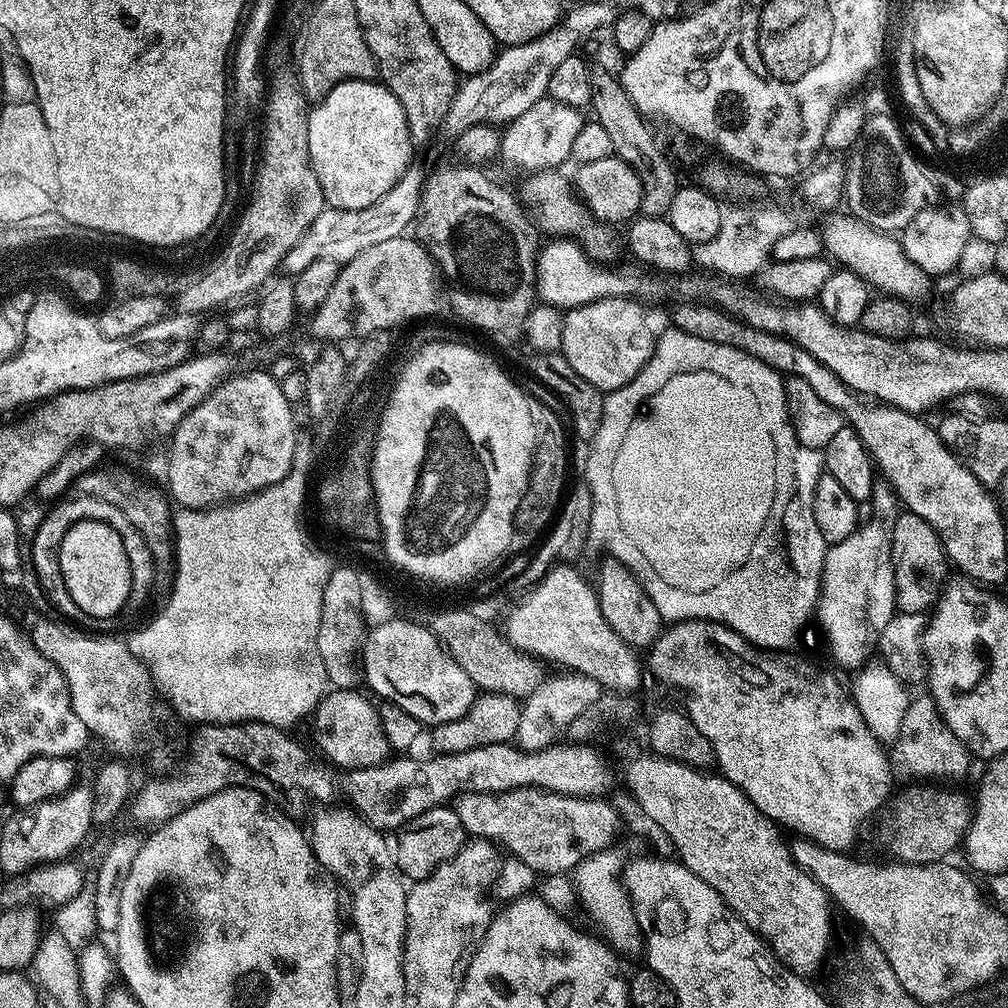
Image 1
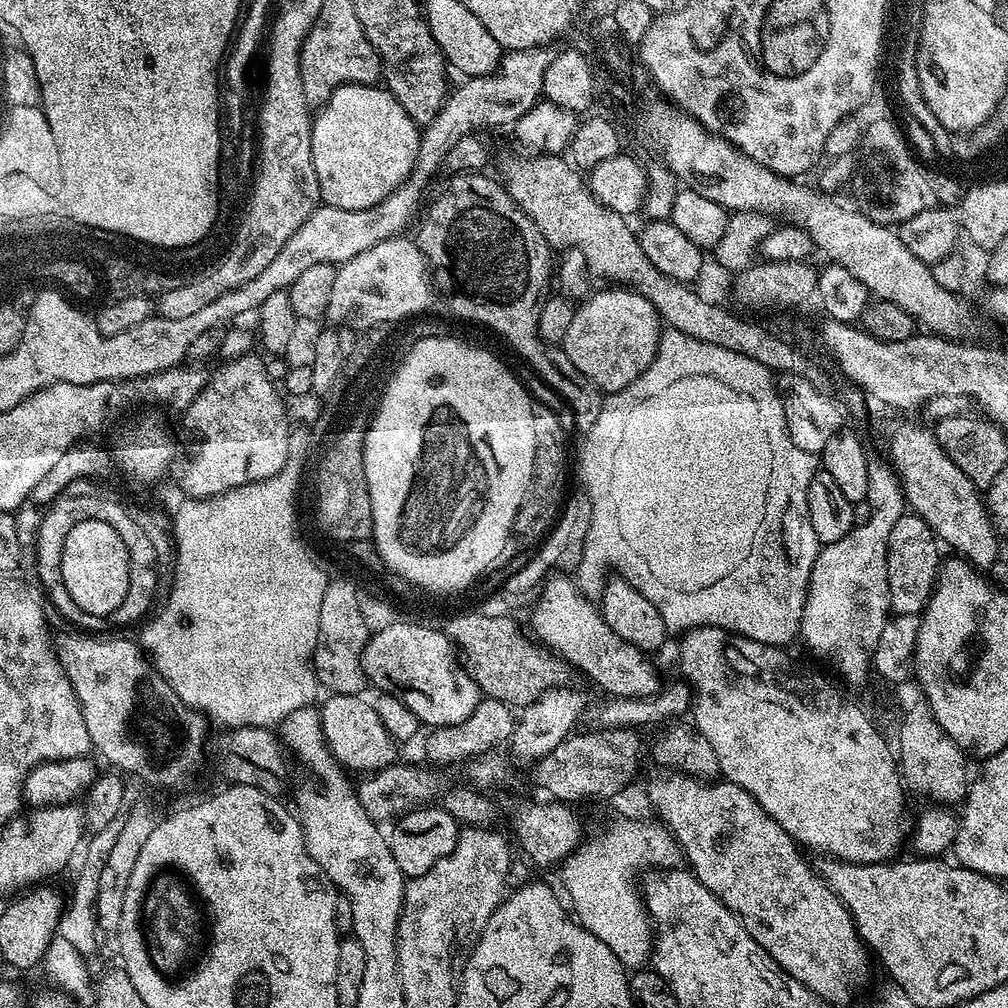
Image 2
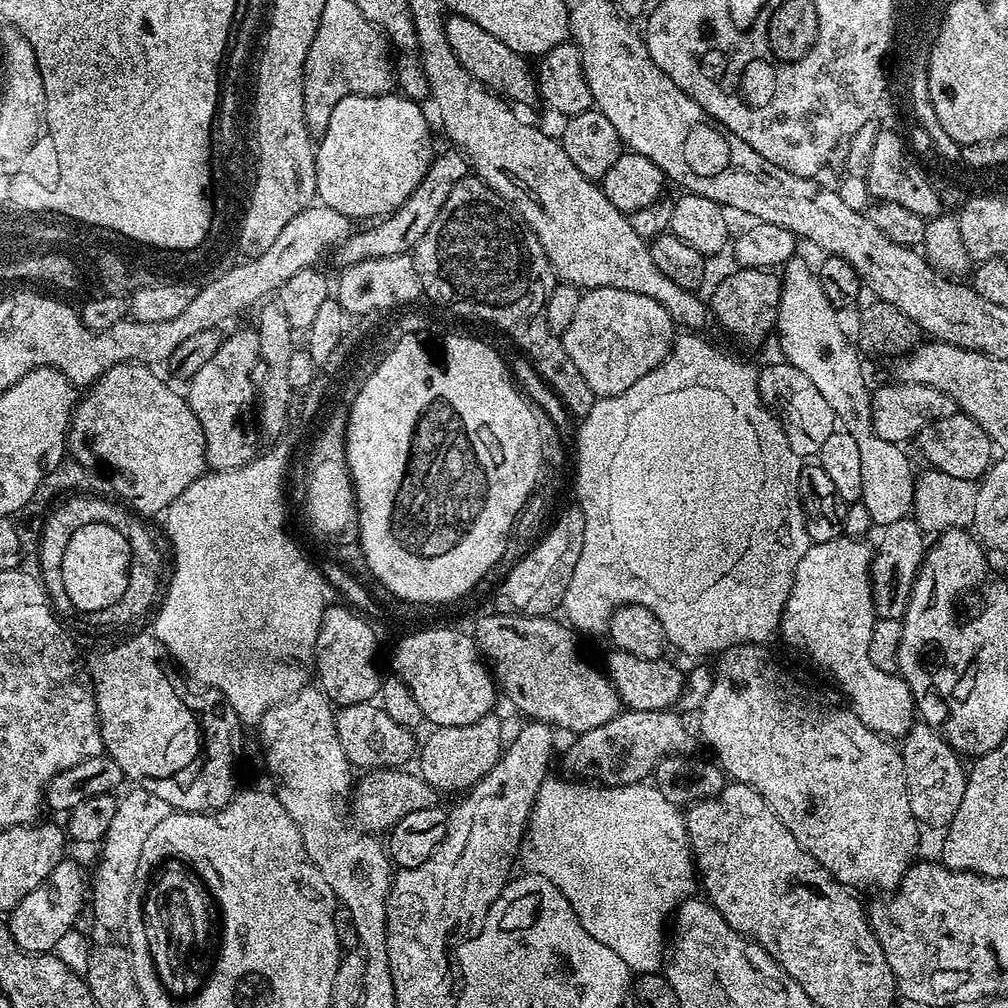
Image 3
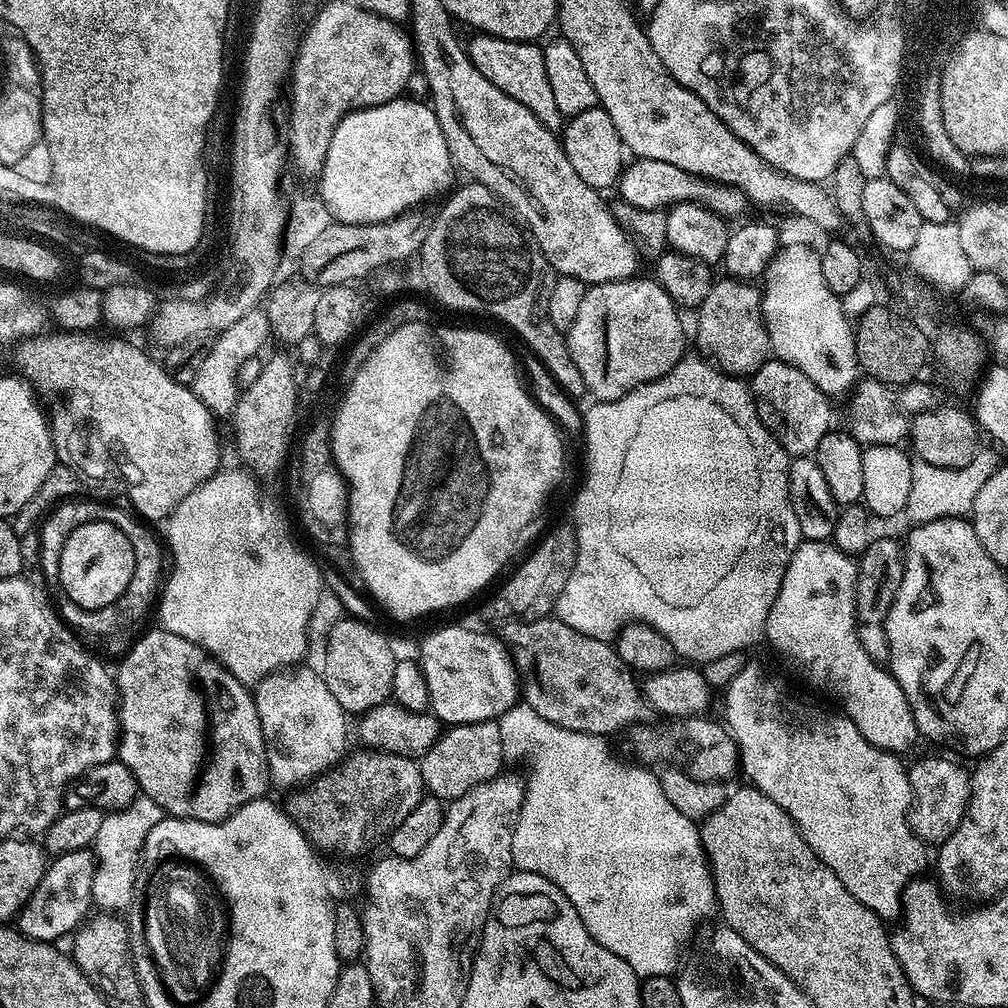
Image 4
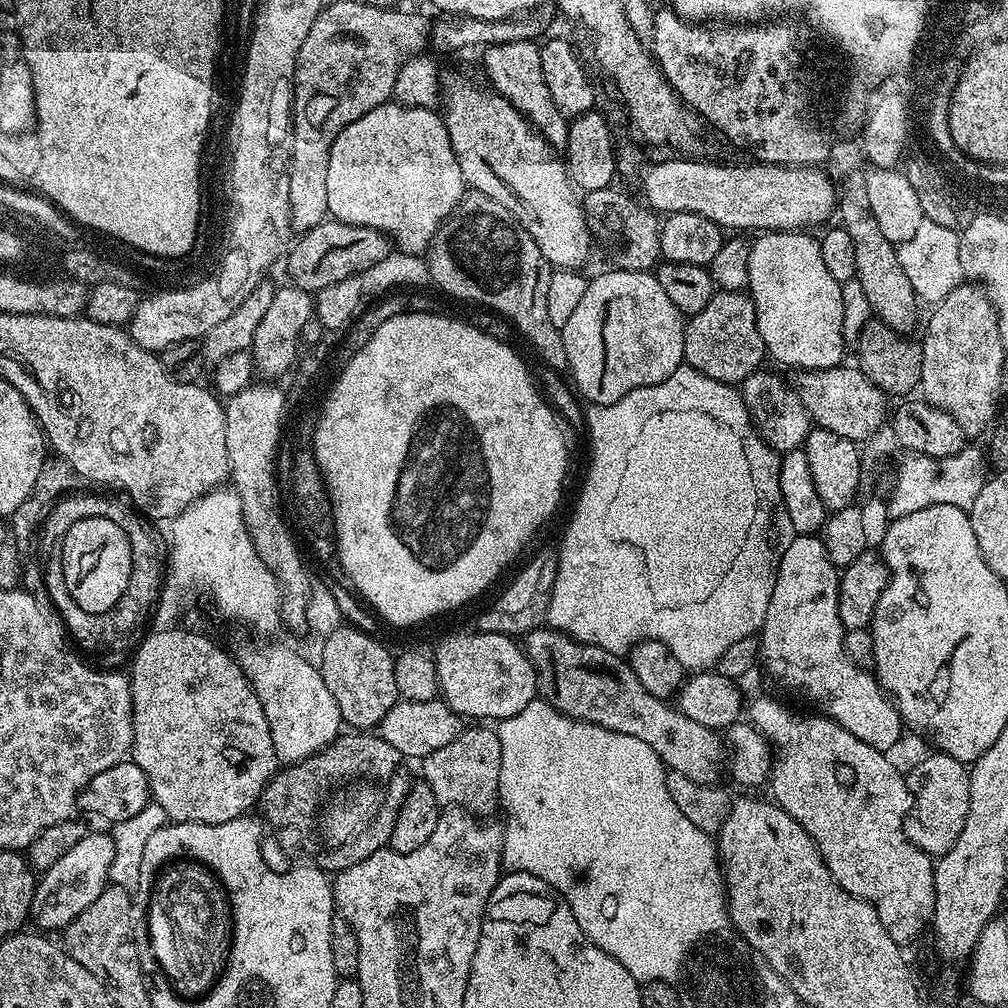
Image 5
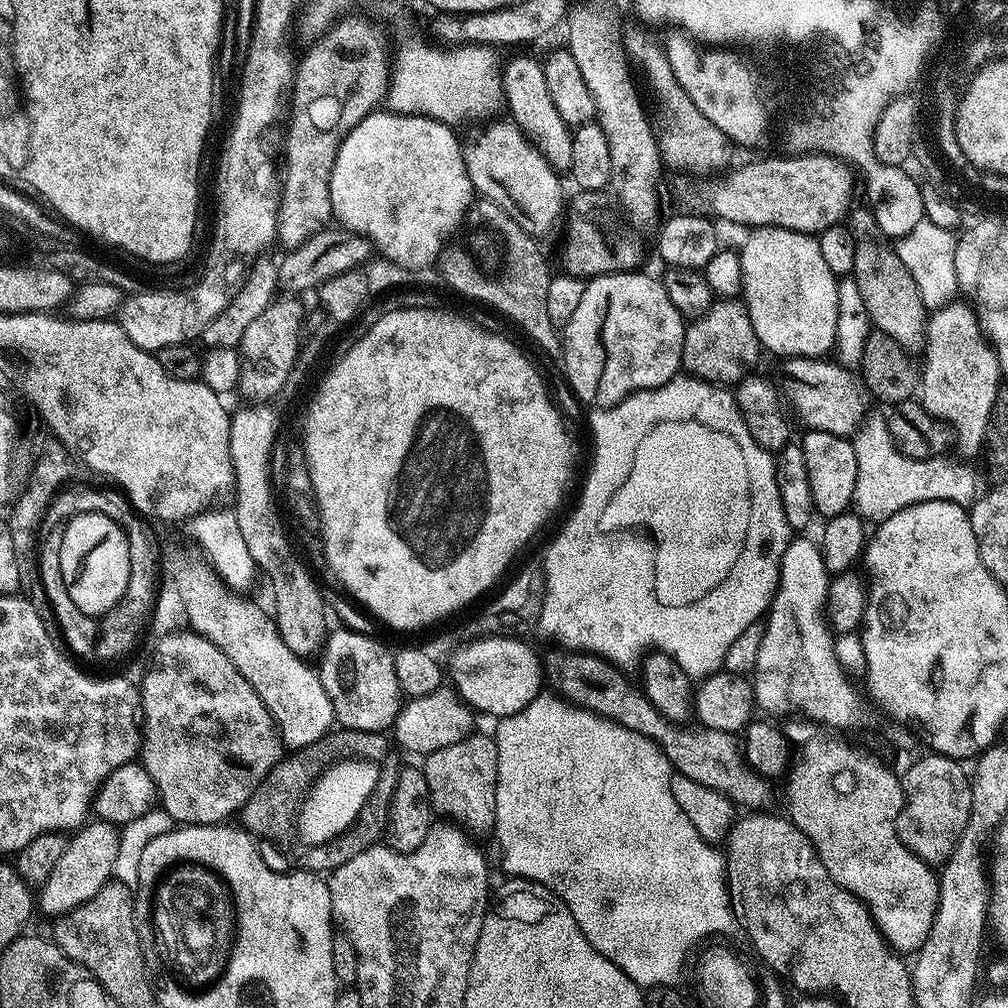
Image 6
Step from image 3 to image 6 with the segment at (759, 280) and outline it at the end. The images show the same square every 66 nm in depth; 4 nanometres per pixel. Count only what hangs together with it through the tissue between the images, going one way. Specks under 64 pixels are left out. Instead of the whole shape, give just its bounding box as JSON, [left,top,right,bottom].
[680,299,762,386]

